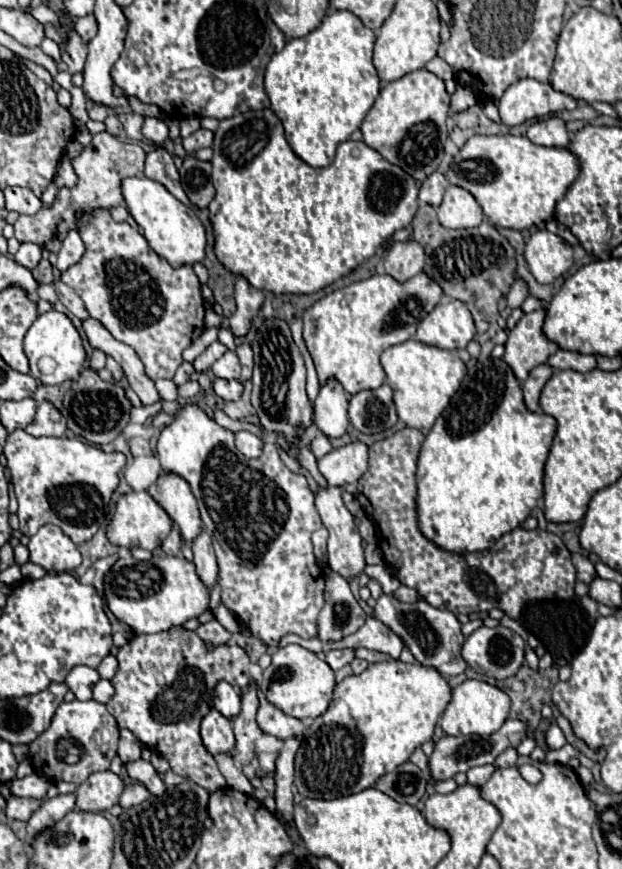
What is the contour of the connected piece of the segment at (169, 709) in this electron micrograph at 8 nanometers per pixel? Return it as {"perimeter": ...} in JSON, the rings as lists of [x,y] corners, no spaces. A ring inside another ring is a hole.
{"perimeter":[[[172,627],[170,631],[162,631],[156,635],[132,633],[128,643],[120,647],[118,663],[120,669],[112,679],[116,695],[106,703],[106,709],[116,719],[118,727],[130,729],[150,751],[168,759],[170,769],[176,775],[202,785],[210,793],[224,789],[226,781],[218,765],[214,763],[214,757],[206,751],[200,739],[200,721],[204,719],[206,711],[212,709],[212,695],[216,683],[226,681],[240,691],[252,683],[248,653],[238,645],[212,645],[208,641],[202,641],[196,631],[184,627]]]}

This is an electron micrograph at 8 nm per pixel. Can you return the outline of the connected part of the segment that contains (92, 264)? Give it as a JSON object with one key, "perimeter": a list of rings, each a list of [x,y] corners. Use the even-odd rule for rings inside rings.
{"perimeter":[[[94,209],[82,215],[78,221],[78,233],[86,245],[86,253],[76,265],[66,269],[60,279],[82,297],[92,319],[100,321],[114,339],[136,349],[150,379],[172,379],[182,363],[182,351],[204,331],[204,299],[194,269],[190,265],[174,269],[148,245],[138,229],[126,221],[116,223],[106,209]]]}

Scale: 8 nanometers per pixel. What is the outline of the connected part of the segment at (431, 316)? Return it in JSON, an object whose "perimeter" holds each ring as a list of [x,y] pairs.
{"perimeter":[[[442,301],[418,325],[416,337],[440,349],[464,349],[476,335],[474,319],[462,301]]]}

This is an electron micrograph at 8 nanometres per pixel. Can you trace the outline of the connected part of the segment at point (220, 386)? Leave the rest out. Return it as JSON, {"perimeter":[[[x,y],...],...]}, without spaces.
{"perimeter":[[[214,379],[214,391],[218,397],[222,397],[224,401],[236,401],[240,399],[242,395],[242,383],[232,379],[232,381],[226,381],[226,379]]]}

